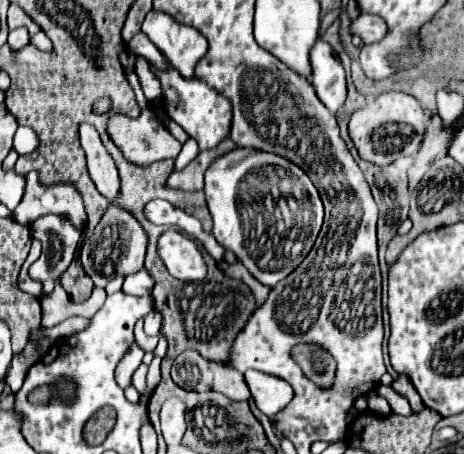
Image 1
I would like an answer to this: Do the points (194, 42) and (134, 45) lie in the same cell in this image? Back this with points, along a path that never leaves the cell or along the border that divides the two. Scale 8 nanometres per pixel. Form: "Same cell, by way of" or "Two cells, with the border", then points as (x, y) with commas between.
Two cells, with the border (142, 31), (149, 37), (149, 40), (151, 40), (151, 42), (163, 53), (163, 56), (167, 58), (170, 67)

